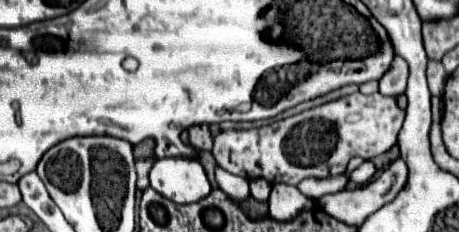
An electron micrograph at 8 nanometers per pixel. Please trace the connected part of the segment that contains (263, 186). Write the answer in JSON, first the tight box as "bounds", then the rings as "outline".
{"bounds":[249,179,271,201],"outline":[[[251,179],[249,187],[251,187],[251,195],[257,201],[267,201],[269,199],[269,193],[271,193],[271,183],[269,181],[265,181],[265,179]]]}

